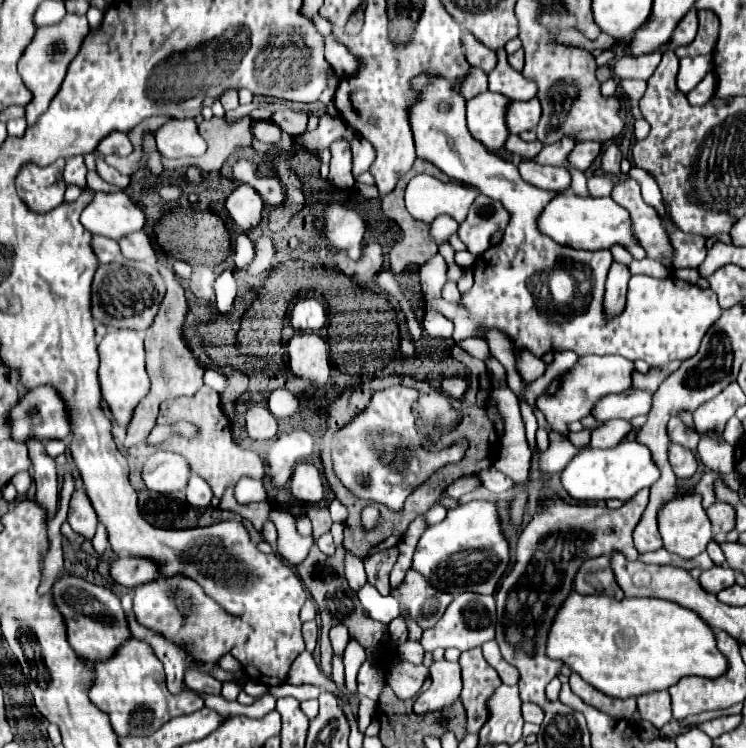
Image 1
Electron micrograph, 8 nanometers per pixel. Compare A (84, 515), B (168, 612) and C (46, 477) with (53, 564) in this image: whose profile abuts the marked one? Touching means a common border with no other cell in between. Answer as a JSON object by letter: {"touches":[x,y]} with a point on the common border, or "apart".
{"A":{"touches":[68,505]},"B":"apart","C":{"touches":[58,500]}}

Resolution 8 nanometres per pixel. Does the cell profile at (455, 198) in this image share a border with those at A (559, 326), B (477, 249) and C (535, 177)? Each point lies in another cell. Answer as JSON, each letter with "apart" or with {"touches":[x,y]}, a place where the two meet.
{"A":{"touches":[465,184]},"B":{"touches":[469,209]},"C":"apart"}

